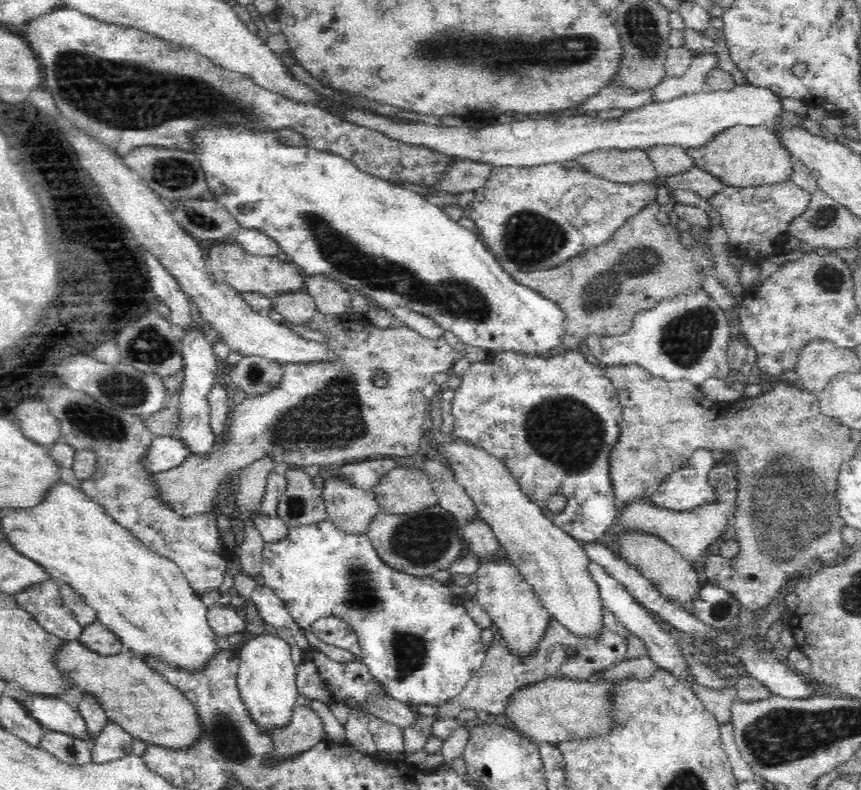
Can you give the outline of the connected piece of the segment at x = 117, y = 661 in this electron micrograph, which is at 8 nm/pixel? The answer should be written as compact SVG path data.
M71 640L66 642L61 652L58 652L57 661L62 671L66 671L70 679L74 680L75 689L99 698L108 720L118 723L135 739L150 745L180 750L180 748L194 746L202 738L202 721L197 708L182 692L178 691L176 686L169 684L164 675L146 664L144 658L137 657L125 649L112 656L100 656L84 648L77 640Z

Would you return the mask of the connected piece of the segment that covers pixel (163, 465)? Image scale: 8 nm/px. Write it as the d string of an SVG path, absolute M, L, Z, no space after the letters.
M157 436L151 440L139 462L144 471L153 475L176 468L188 455L188 450L177 436Z

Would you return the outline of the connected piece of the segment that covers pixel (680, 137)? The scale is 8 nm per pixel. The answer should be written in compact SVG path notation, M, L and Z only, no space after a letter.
M736 84L730 90L714 90L704 89L695 94L682 95L668 102L651 103L633 110L629 110L620 118L610 118L610 120L601 120L594 114L571 113L570 118L554 118L547 119L527 119L514 120L503 124L487 125L480 130L467 127L465 123L459 126L448 127L444 125L426 124L426 122L408 123L396 122L366 111L352 111L350 109L338 108L338 113L348 120L354 121L364 127L380 130L388 137L393 137L395 140L405 141L409 144L418 144L427 148L436 150L448 156L457 156L459 159L468 159L471 161L489 164L494 167L537 167L541 164L564 163L575 159L577 156L586 155L590 152L598 150L610 151L619 149L628 151L629 149L648 149L656 144L670 144L671 146L680 146L685 150L688 148L700 148L707 144L713 136L722 132L723 128L734 126L735 124L743 124L746 126L772 126L777 124L778 118L784 114L784 104L778 97L776 92L768 88L760 86L750 86L750 84Z

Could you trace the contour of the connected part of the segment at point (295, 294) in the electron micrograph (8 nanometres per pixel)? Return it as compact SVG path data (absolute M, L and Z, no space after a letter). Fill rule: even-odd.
M304 290L276 293L271 298L270 308L284 316L283 323L294 328L304 326L317 311L314 300Z

